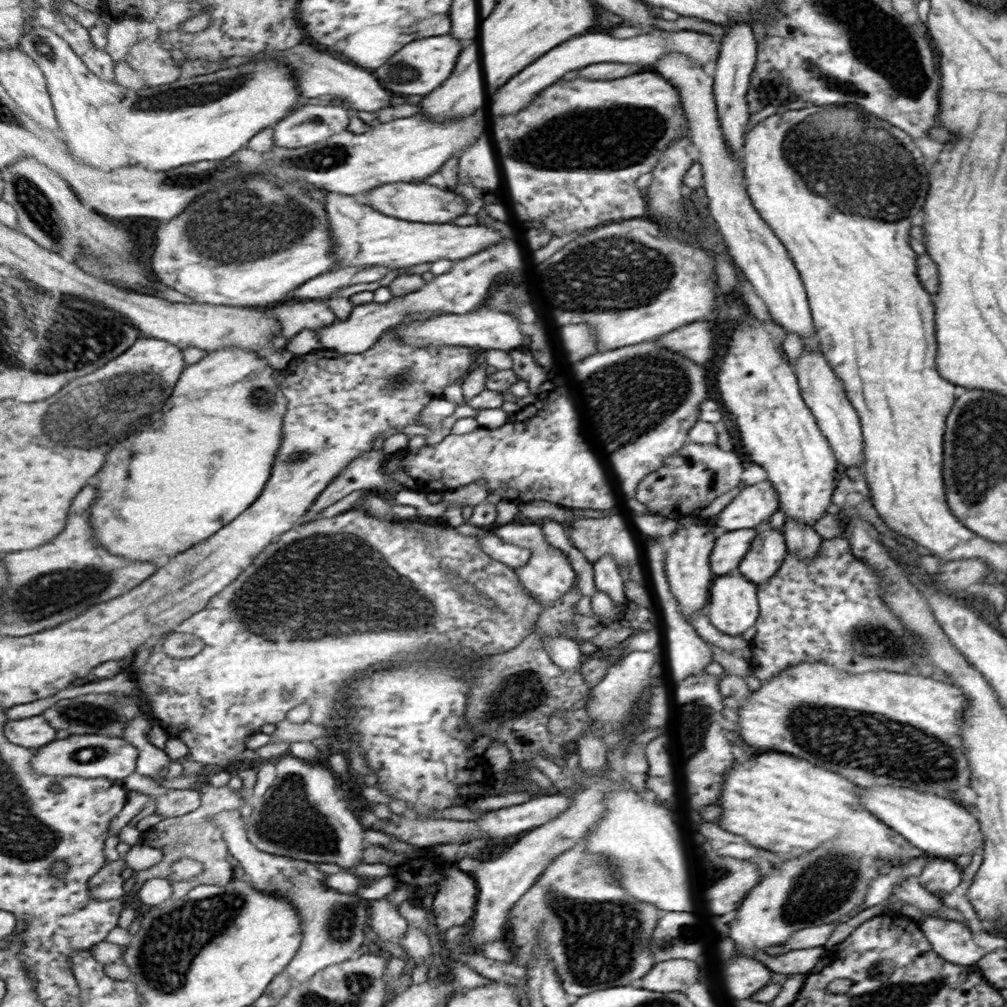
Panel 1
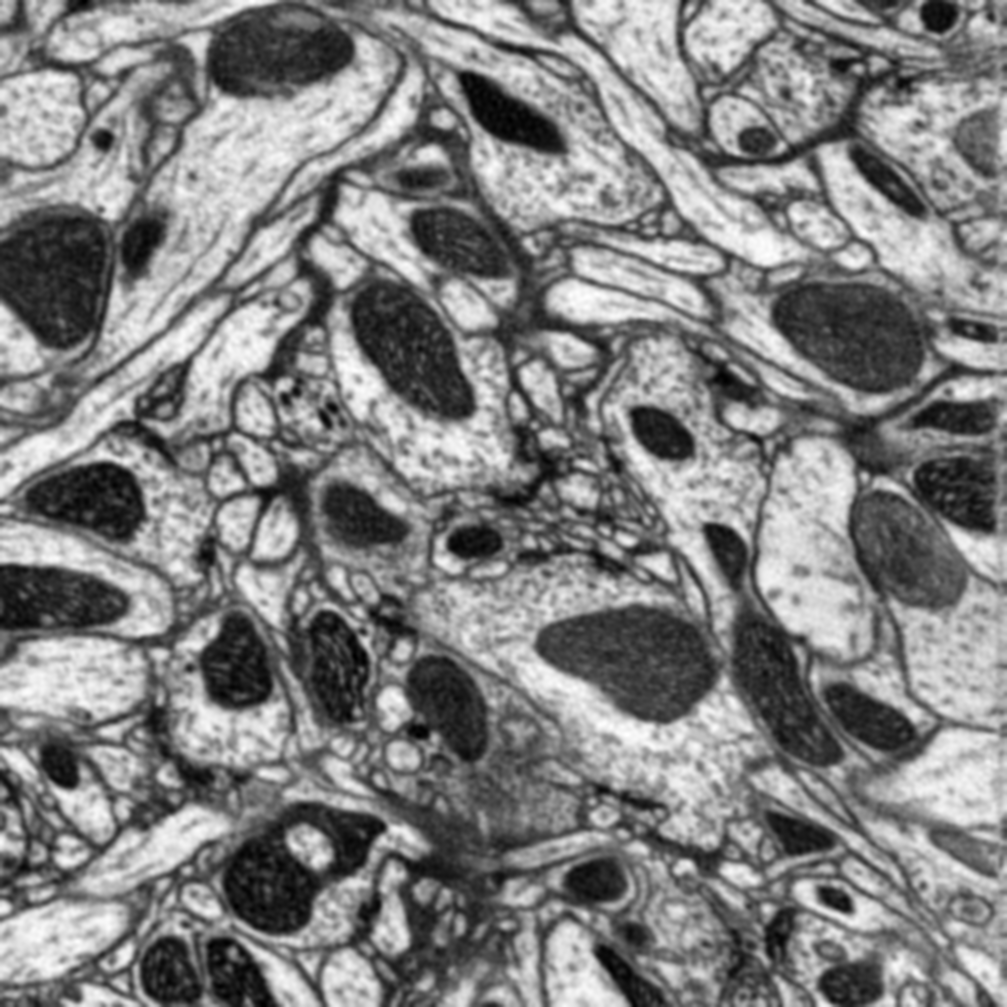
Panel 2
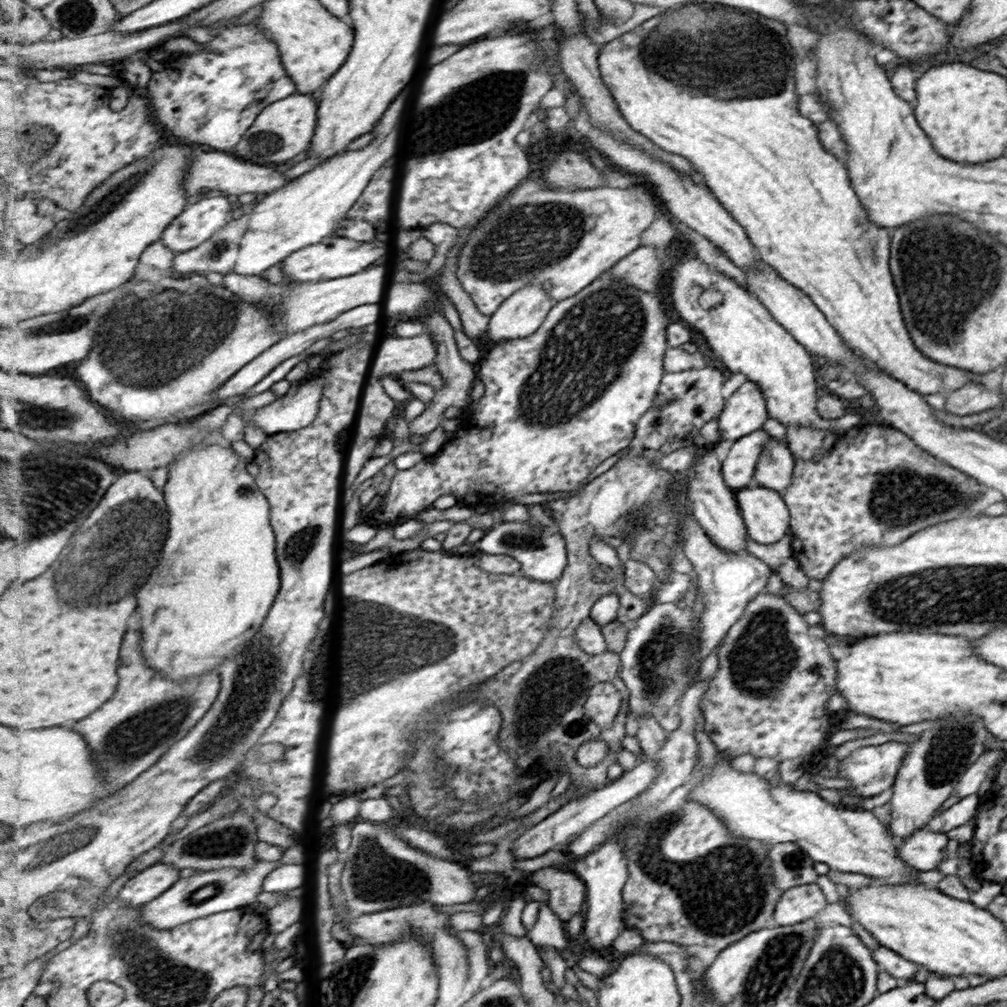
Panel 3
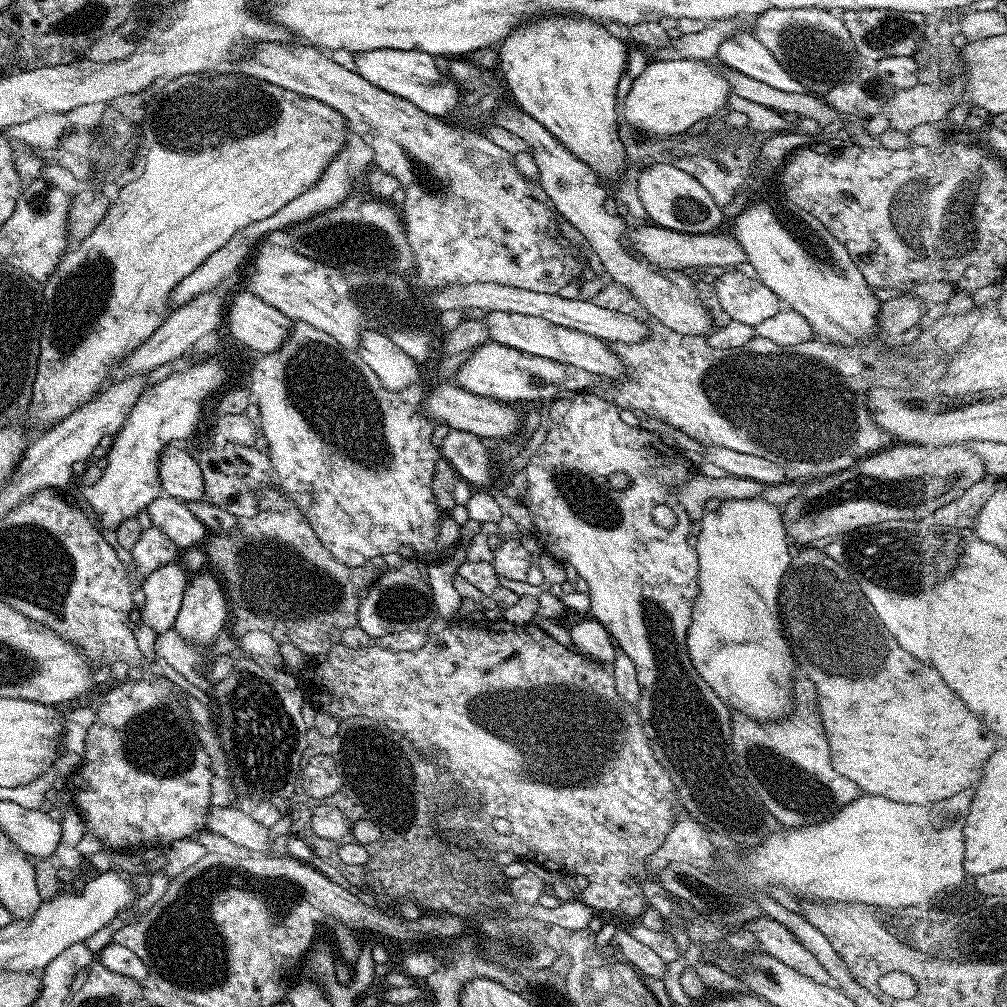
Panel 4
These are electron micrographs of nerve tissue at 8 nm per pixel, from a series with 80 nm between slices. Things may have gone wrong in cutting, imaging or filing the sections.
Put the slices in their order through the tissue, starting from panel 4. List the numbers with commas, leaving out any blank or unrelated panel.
4, 2, 3, 1

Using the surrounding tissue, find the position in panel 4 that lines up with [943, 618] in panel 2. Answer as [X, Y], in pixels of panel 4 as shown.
[870, 690]

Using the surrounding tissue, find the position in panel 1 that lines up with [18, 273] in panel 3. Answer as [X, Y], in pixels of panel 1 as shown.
[129, 116]

